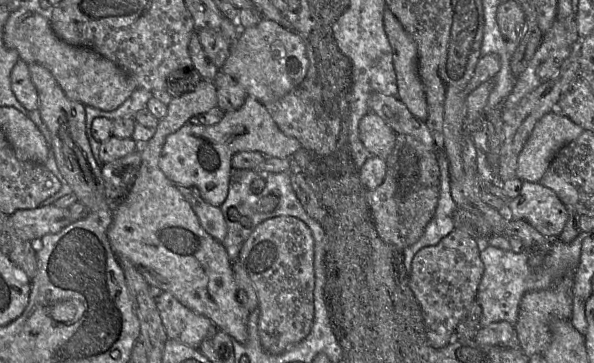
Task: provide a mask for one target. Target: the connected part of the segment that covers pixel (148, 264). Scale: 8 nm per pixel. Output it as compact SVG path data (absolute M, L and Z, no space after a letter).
M202 79L191 92L172 98L167 105L166 116L159 120L153 137L141 147L142 163L138 176L125 197L113 211L113 219L107 236L116 257L128 259L143 276L149 286L171 293L181 304L209 318L218 329L240 343L248 339L250 312L238 300L232 264L223 244L211 237L201 226L190 204L173 182L159 168L159 158L166 138L179 130L189 120L217 107L217 93L213 82Z

